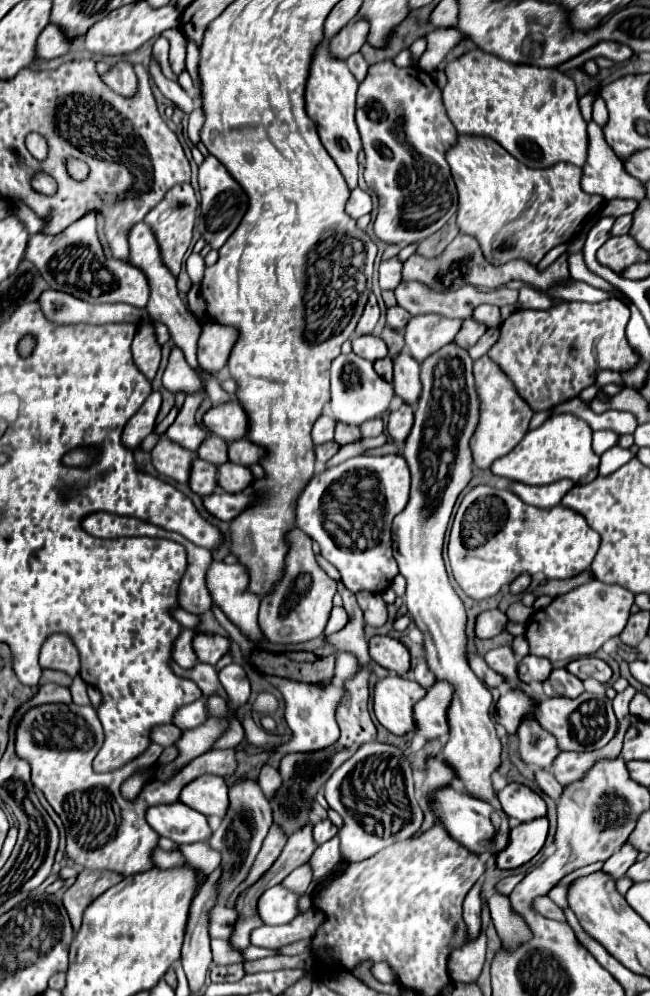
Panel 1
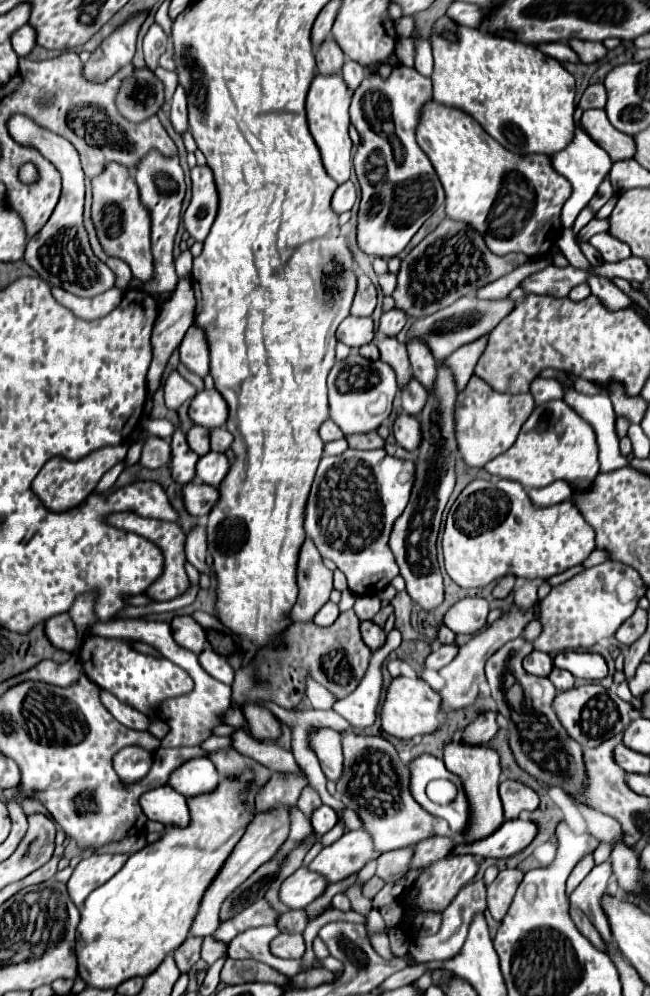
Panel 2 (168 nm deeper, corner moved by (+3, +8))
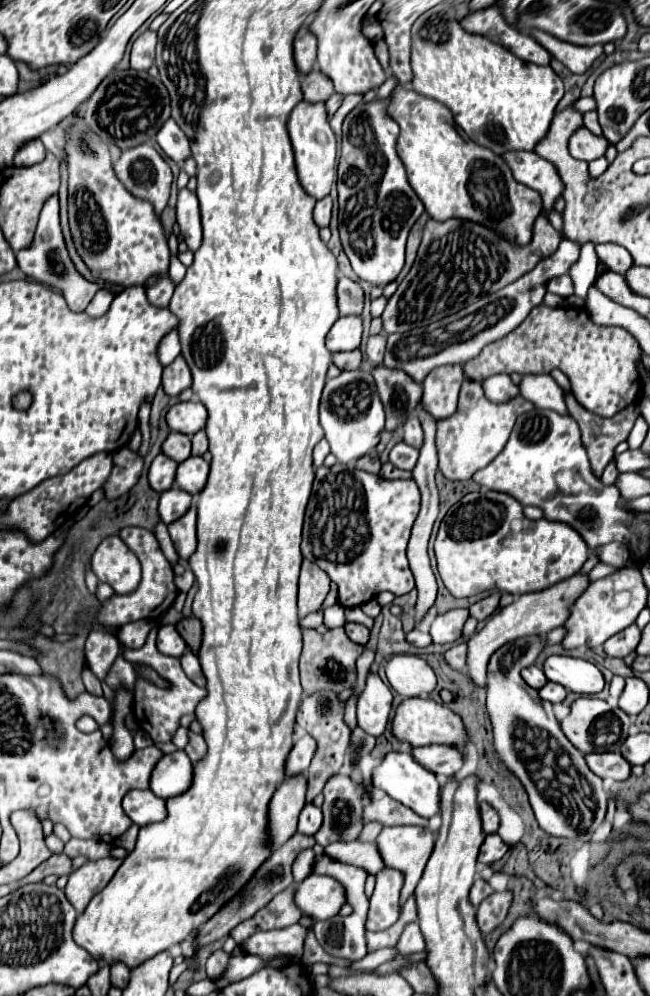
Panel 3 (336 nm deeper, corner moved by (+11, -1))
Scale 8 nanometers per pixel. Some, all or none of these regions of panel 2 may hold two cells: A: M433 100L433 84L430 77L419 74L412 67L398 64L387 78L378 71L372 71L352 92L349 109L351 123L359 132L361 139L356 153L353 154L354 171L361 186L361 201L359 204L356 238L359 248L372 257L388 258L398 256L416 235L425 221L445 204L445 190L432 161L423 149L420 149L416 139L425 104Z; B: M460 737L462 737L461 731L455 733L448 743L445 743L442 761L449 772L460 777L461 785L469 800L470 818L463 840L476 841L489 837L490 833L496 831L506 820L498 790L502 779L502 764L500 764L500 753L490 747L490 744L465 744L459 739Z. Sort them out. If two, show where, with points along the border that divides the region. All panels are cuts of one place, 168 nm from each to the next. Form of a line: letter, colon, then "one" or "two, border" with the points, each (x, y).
A: one
B: one

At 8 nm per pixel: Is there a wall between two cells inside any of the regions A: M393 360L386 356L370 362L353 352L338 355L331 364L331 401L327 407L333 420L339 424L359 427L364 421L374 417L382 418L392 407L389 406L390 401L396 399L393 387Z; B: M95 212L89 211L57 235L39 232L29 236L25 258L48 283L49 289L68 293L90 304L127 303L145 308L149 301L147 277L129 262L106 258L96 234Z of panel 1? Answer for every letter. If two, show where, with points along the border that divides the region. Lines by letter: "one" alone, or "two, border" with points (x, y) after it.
A: two, border (373, 362), (373, 368), (386, 380), (392, 382)
B: one

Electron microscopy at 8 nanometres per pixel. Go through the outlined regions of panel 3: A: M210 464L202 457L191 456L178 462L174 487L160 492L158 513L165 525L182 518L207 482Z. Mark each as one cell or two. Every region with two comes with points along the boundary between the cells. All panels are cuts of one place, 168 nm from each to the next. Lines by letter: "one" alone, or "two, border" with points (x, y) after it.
A: two, border (174, 487), (180, 487), (195, 496)

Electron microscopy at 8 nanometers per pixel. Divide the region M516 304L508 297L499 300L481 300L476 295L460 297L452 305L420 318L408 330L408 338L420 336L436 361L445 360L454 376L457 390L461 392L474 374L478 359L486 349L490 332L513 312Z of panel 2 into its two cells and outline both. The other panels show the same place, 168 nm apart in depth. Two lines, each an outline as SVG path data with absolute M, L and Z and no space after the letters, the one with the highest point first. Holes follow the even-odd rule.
M476 295L460 297L452 305L420 318L408 330L408 338L420 336L429 346L436 361L447 360L462 345L467 345L485 334L490 334L501 320L513 312L516 304L508 297L499 300L481 300Z
M485 334L472 343L462 345L445 360L446 366L450 368L450 372L454 376L458 391L463 391L469 382L469 378L473 376L478 359L481 358L481 354L486 349L488 337L489 334Z

